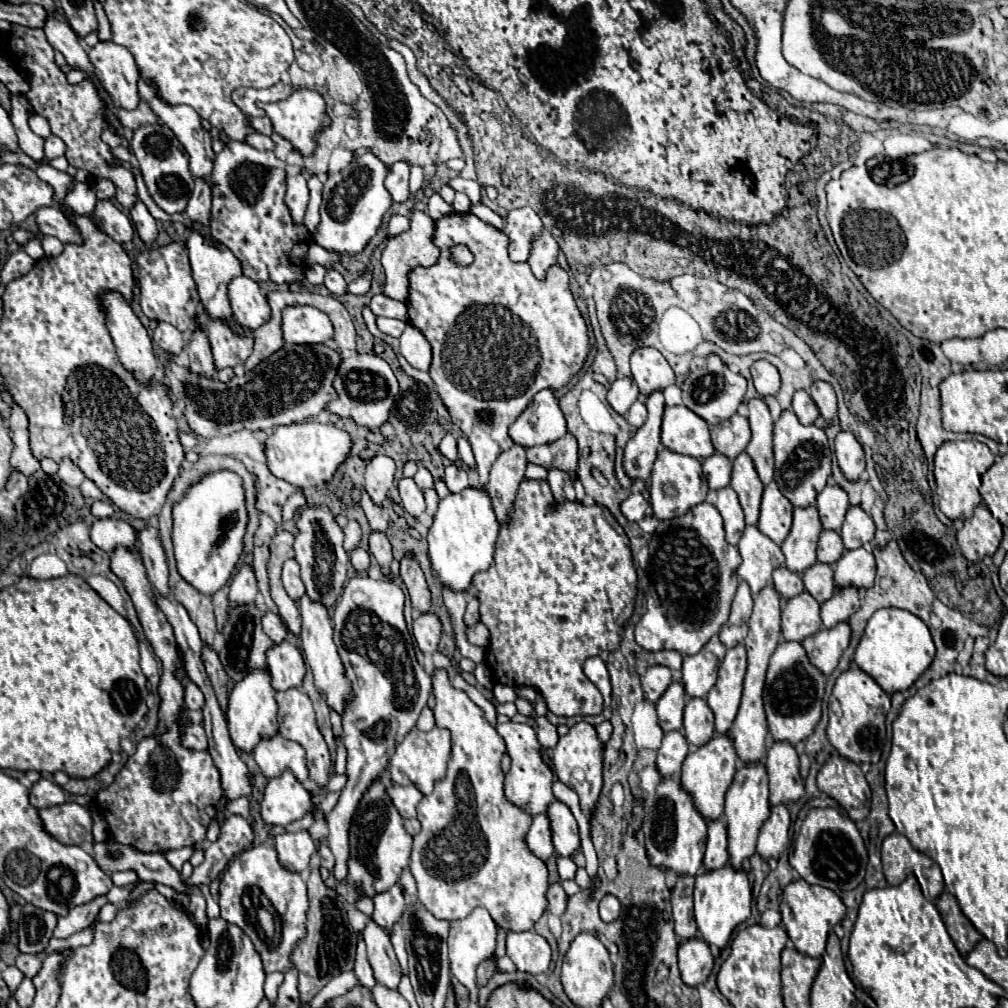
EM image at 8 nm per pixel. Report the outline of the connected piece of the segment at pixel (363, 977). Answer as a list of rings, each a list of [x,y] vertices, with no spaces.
[[[358,933],[358,947],[356,947],[356,961],[354,961],[354,973],[358,977],[358,981],[362,985],[366,985],[368,989],[372,989],[374,985],[374,975],[372,975],[372,967],[368,963],[368,957],[366,957],[366,945]]]

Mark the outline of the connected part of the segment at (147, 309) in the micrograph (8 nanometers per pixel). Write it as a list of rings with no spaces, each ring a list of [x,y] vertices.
[[[172,241],[162,247],[148,247],[138,253],[138,287],[140,307],[148,319],[172,323],[178,331],[186,333],[194,327],[194,315],[200,305],[200,295],[192,279],[188,251],[180,241]]]

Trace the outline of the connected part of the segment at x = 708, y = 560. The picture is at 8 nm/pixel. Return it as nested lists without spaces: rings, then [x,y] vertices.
[[[704,501],[680,517],[660,521],[648,543],[648,549],[650,559],[646,571],[652,585],[646,585],[646,613],[636,625],[636,643],[652,653],[660,649],[676,649],[682,655],[698,653],[702,645],[718,635],[720,627],[728,621],[730,603],[740,583],[740,579],[736,577],[736,567],[740,565],[738,547],[726,541],[724,521],[720,519],[716,507]]]

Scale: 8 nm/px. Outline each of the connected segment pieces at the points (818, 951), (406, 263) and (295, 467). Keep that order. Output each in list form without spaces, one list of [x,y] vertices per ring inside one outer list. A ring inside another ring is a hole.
[[[798,879],[784,887],[782,901],[780,901],[780,913],[782,913],[782,925],[788,933],[788,937],[792,939],[794,947],[804,955],[820,957],[824,953],[830,931],[834,929],[834,925],[838,921],[842,921],[846,907],[834,891],[828,891],[826,887],[810,885],[804,879]]]
[[[414,209],[412,211],[412,225],[406,233],[392,237],[386,241],[386,247],[382,251],[382,267],[386,271],[386,287],[384,287],[384,295],[388,295],[390,299],[400,299],[406,301],[408,299],[408,271],[416,265],[432,265],[436,263],[440,251],[436,245],[432,245],[432,233],[434,233],[434,223],[432,219],[428,219],[428,213],[422,209]]]
[[[316,421],[280,425],[266,439],[268,469],[278,479],[292,483],[298,489],[316,487],[332,477],[336,467],[346,459],[350,451],[350,435],[336,425],[322,425]]]

